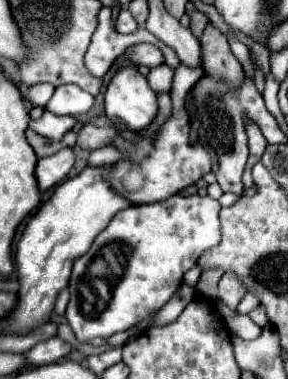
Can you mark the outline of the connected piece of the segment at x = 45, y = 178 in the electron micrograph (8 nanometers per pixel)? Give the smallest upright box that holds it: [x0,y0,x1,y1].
[36,149,74,191]

